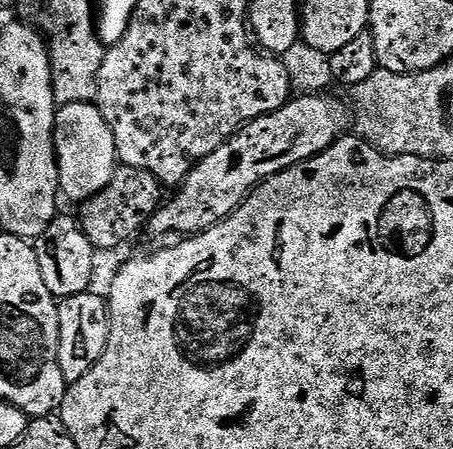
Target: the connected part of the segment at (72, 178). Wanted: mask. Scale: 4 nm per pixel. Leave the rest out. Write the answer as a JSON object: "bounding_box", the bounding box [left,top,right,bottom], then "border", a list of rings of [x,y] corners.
{"bounding_box":[54,103,120,199],"border":[[[67,103],[57,108],[54,151],[58,155],[58,186],[65,198],[92,199],[109,187],[120,171],[114,134],[102,116],[102,108],[94,103]]]}

